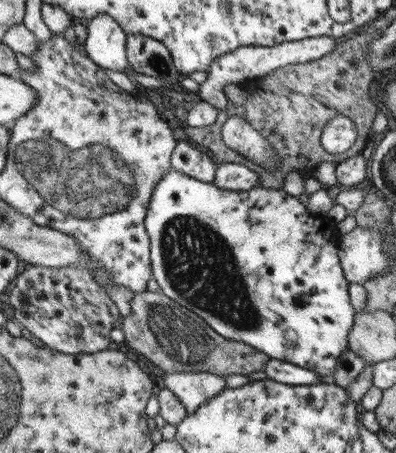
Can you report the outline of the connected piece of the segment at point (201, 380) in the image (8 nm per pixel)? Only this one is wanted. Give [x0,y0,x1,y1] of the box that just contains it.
[163,372,228,414]

